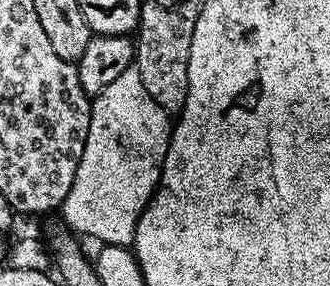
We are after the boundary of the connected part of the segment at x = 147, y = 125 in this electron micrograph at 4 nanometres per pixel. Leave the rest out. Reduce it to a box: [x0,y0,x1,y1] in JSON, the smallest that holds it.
[61,65,171,247]

